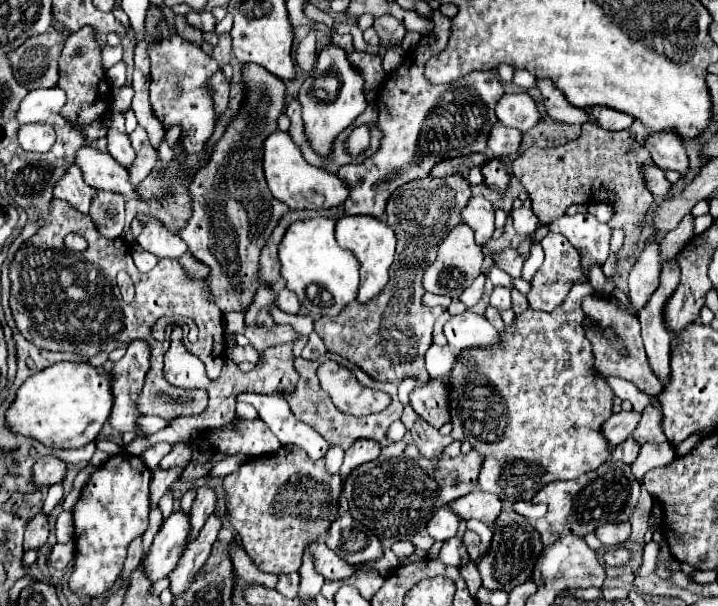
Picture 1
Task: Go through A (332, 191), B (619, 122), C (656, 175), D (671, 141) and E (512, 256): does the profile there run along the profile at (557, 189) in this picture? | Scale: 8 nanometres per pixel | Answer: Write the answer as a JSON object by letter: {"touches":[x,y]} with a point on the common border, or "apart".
{"A":"apart","B":{"touches":[613,130]},"C":{"touches":[645,182]},"D":{"touches":[647,149]},"E":"apart"}

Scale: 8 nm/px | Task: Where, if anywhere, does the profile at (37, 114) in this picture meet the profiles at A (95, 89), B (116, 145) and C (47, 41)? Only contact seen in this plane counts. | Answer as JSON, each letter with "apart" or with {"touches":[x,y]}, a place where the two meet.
{"A":{"touches":[65,95]},"B":"apart","C":{"touches":[41,88]}}

